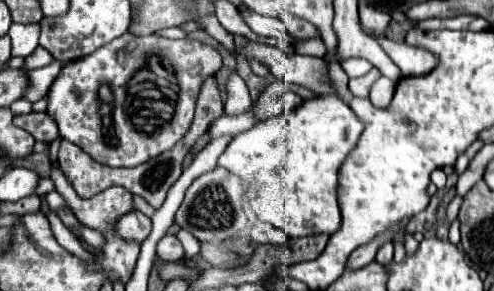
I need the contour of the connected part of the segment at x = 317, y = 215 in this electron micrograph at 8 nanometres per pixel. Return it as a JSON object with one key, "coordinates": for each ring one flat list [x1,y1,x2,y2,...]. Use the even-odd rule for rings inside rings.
{"coordinates":[[333,94,303,100,295,110,257,122,251,130,237,134,225,152,219,156,219,166,243,180,243,200,249,210,263,222,281,228,289,238,335,234,341,226,341,212,337,204,337,172,361,134,363,126,353,110]]}

